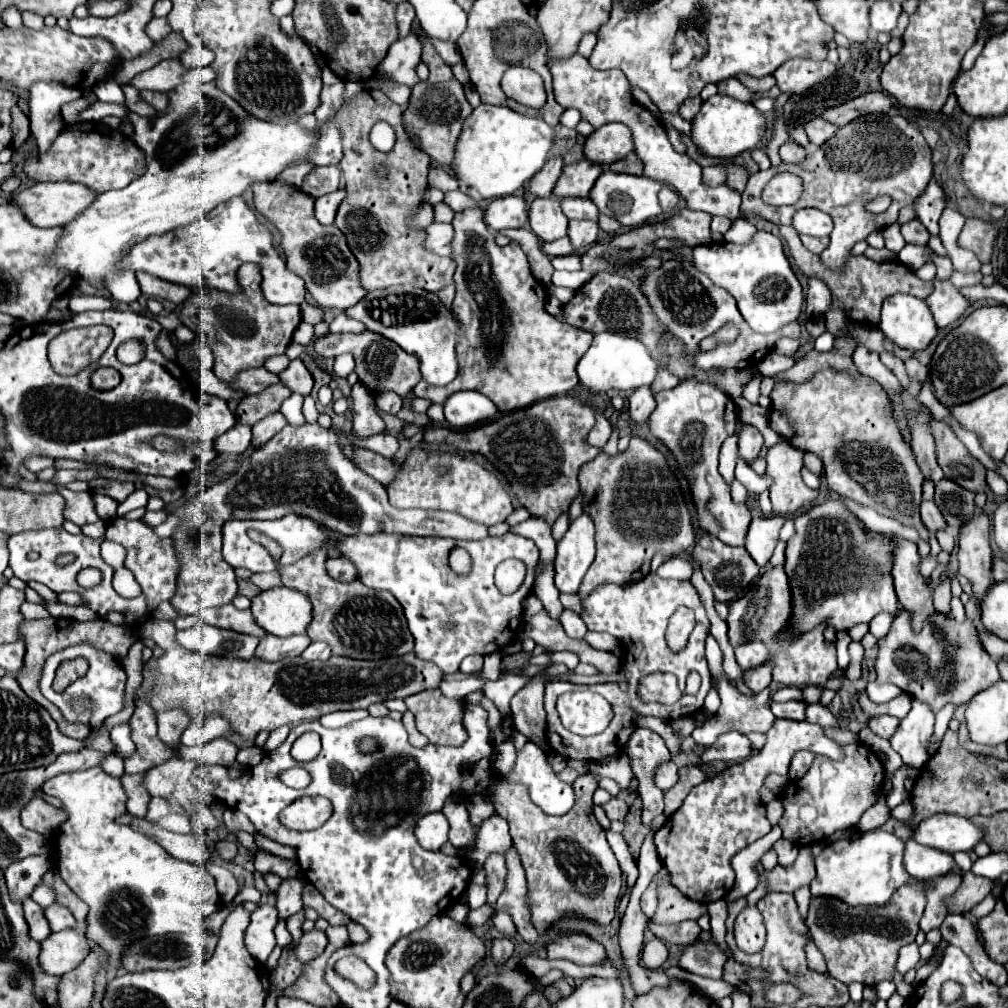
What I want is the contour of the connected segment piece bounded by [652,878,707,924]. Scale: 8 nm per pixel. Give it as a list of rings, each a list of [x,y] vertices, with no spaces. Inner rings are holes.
[[[662,878],[658,886],[658,910],[652,916],[652,922],[656,924],[672,924],[684,920],[698,920],[707,913],[707,904],[694,902],[686,898],[670,880]]]

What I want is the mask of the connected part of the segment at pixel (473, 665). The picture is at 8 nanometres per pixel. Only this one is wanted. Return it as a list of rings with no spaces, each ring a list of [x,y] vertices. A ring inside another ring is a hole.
[[[466,656],[464,660],[462,660],[462,664],[460,664],[460,672],[462,674],[476,674],[476,672],[480,672],[480,668],[482,668],[482,656]]]

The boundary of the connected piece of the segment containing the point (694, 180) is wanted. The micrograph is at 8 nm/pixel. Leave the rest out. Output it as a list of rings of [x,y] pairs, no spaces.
[[[578,52],[566,60],[556,60],[550,66],[552,78],[554,78],[554,98],[560,102],[560,106],[576,108],[582,114],[582,120],[590,122],[594,128],[600,128],[610,122],[620,122],[630,128],[632,142],[634,142],[634,154],[644,162],[644,176],[652,178],[656,182],[664,182],[666,186],[672,186],[688,204],[690,210],[708,212],[712,216],[726,216],[730,220],[736,220],[740,216],[740,194],[736,190],[730,190],[728,186],[718,188],[706,188],[702,186],[702,168],[696,160],[692,160],[688,154],[680,154],[672,148],[668,140],[668,132],[658,122],[658,118],[648,112],[644,106],[640,106],[632,98],[630,84],[626,76],[620,70],[596,70],[588,64],[584,56]]]

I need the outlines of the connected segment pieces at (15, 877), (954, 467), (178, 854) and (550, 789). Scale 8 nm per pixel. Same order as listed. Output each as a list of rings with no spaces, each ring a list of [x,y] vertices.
[[[40,854],[40,856],[28,856],[20,862],[14,862],[12,866],[6,868],[6,884],[8,884],[8,894],[12,896],[14,902],[20,902],[28,898],[42,876],[50,870],[52,860],[50,854]]]
[[[930,418],[932,436],[936,440],[936,460],[946,478],[964,486],[966,490],[984,490],[988,492],[986,484],[986,470],[984,466],[966,450],[966,446],[956,438],[952,428],[946,422]]]
[[[132,818],[130,824],[136,832],[146,834],[154,842],[158,842],[174,858],[194,862],[194,864],[210,862],[210,852],[206,848],[206,842],[198,840],[194,834],[174,834],[174,832],[168,832],[168,830],[160,828],[158,824],[152,824],[144,818]]]
[[[528,742],[518,752],[516,768],[508,780],[526,784],[532,802],[546,814],[566,814],[574,806],[576,796],[572,786],[556,778],[546,754],[536,744]]]

